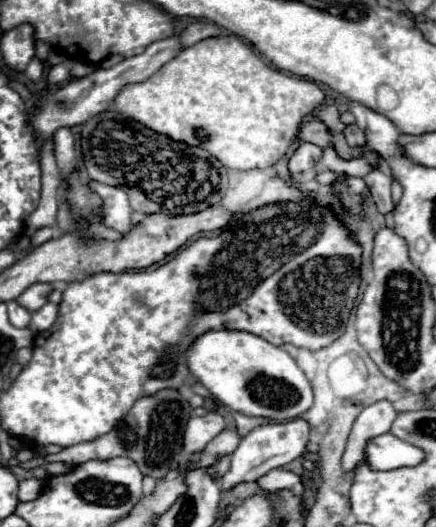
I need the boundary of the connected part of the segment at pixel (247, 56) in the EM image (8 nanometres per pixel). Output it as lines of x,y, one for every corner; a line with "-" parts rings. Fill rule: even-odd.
219,36
201,40
185,48
177,58
167,62
151,78
139,84
127,84
115,96
113,106
117,112
161,132
177,142
189,146
201,146
211,156
217,156
225,168
231,170
253,170
269,168
281,160
297,136
303,118
313,114
323,104
321,88
305,78
295,78
271,68
263,58
237,36

